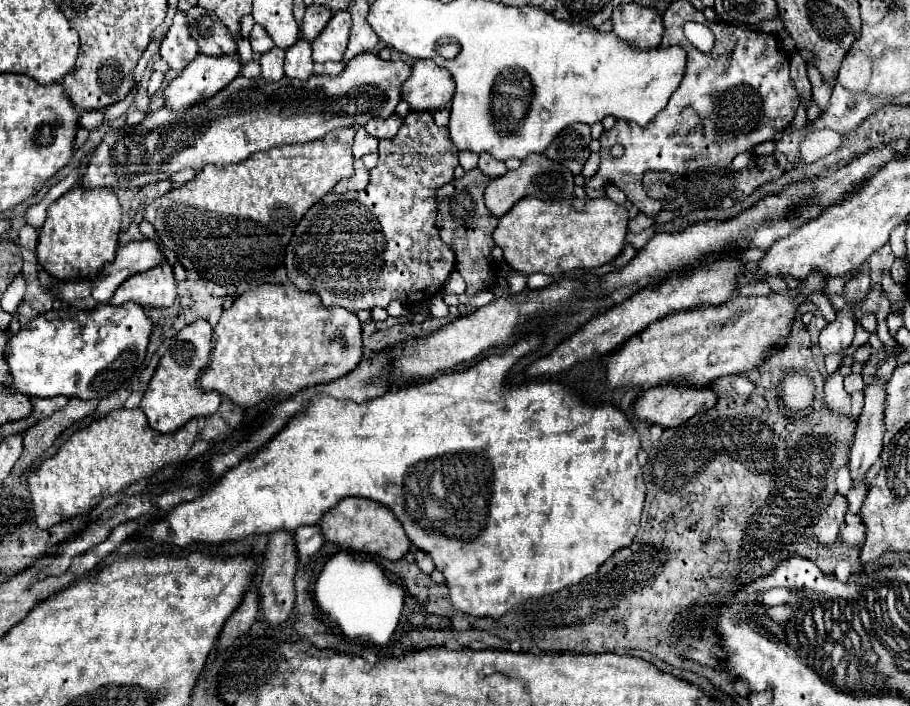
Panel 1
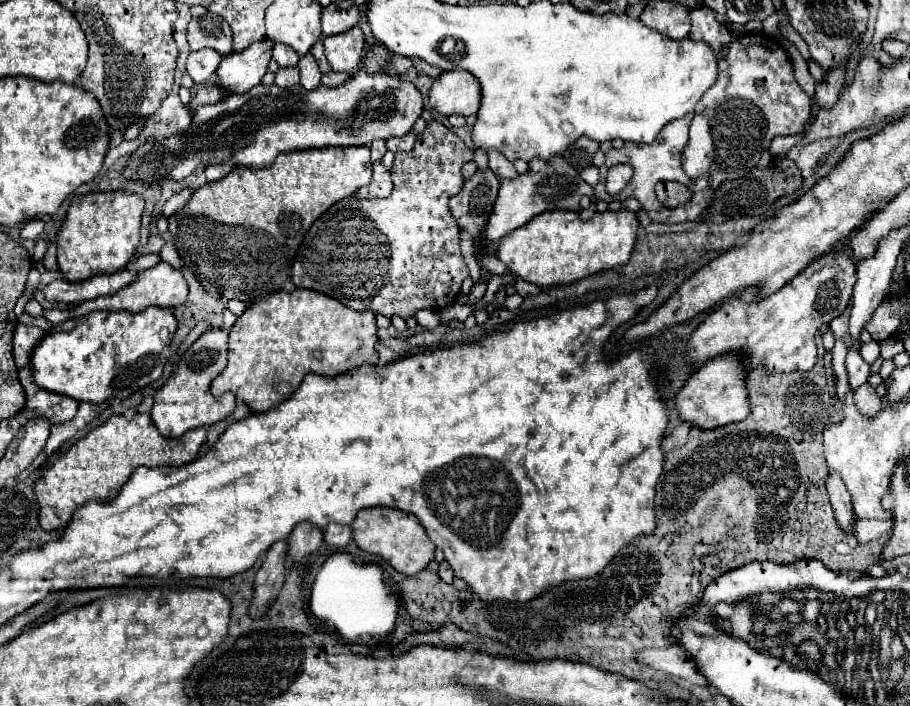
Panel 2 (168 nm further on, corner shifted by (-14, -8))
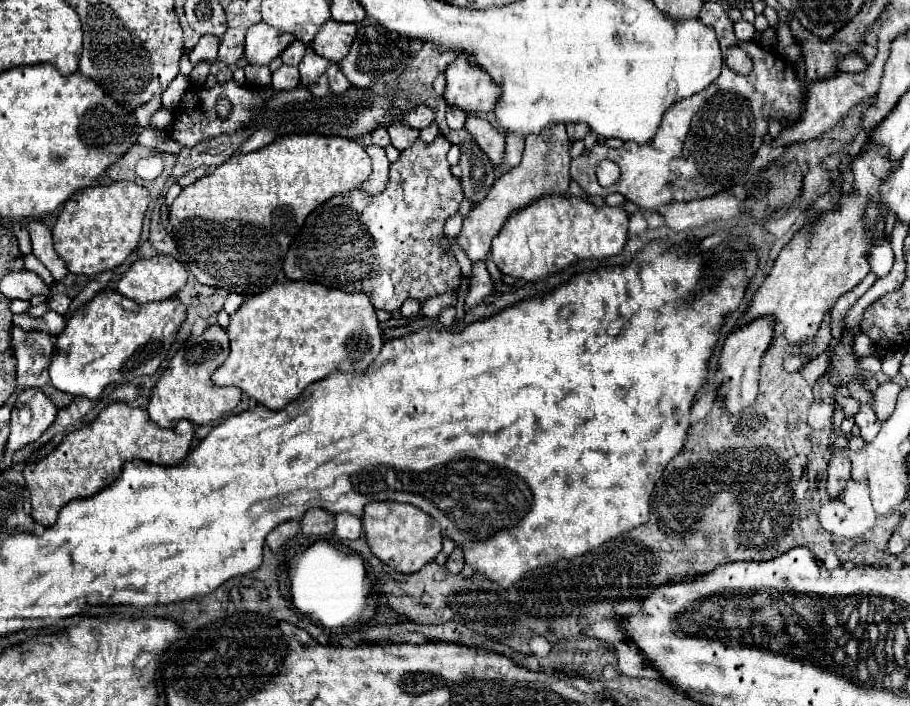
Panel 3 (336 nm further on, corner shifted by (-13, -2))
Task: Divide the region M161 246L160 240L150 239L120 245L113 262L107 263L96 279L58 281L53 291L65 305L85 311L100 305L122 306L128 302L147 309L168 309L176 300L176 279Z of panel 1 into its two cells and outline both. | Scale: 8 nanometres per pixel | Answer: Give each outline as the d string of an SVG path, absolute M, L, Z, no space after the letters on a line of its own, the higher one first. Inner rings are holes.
M145 239L138 242L129 242L124 246L118 246L113 262L107 263L101 273L97 275L96 279L83 279L80 281L58 281L53 286L53 291L56 296L65 305L79 310L93 310L99 308L100 305L110 305L111 297L120 289L123 282L128 281L134 274L145 272L145 270L152 269L154 266L159 266L167 261L163 250L161 250L162 243L160 240Z
M167 261L134 274L113 294L110 305L122 306L133 302L147 309L168 309L176 300L176 279L173 274L173 268Z

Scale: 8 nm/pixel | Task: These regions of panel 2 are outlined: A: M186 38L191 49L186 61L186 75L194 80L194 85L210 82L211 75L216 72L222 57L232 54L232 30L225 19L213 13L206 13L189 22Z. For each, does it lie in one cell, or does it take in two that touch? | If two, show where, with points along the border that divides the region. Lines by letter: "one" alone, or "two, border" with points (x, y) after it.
A: two, border (191, 51), (202, 47), (210, 47), (221, 57)

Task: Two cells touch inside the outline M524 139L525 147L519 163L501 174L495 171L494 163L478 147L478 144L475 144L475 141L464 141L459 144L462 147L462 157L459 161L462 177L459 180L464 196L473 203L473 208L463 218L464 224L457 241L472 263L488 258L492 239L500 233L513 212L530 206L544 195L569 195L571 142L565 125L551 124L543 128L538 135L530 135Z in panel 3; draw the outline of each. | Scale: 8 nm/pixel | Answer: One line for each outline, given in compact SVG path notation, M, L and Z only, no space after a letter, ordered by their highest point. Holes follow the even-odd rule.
M551 124L543 128L538 135L530 135L524 139L525 147L517 166L498 174L486 198L473 205L470 213L463 218L464 224L457 236L457 241L472 263L488 258L492 239L500 233L513 212L530 206L544 195L569 195L571 142L568 139L565 125Z
M464 141L459 145L462 147L462 157L459 161L462 177L459 180L465 198L475 205L486 198L498 173L495 171L494 163L478 147L478 144L475 144L475 141Z

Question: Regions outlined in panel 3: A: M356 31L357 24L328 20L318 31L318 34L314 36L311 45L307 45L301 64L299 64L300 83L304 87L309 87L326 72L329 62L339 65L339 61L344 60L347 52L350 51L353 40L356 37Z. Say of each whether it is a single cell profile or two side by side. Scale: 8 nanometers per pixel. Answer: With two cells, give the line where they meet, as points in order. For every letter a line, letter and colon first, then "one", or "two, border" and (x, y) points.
A: two, border (311, 45), (318, 54), (329, 61)

